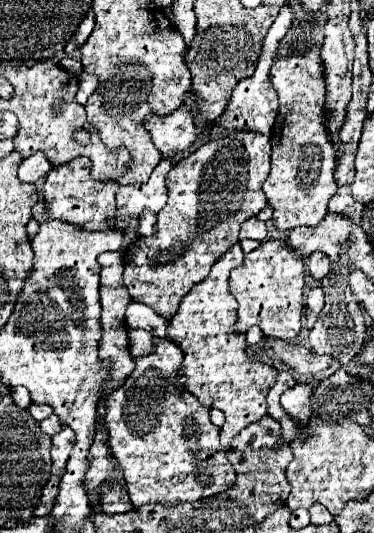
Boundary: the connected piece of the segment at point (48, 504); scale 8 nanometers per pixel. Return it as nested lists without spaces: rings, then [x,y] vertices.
[[[55,475],[49,477],[49,481],[47,481],[47,485],[45,485],[45,489],[43,489],[43,495],[41,495],[41,503],[39,503],[39,507],[35,509],[35,515],[37,515],[37,517],[49,515],[49,511],[53,509],[55,497],[57,497],[57,493],[59,493],[59,481],[61,481],[61,477],[55,477]]]

